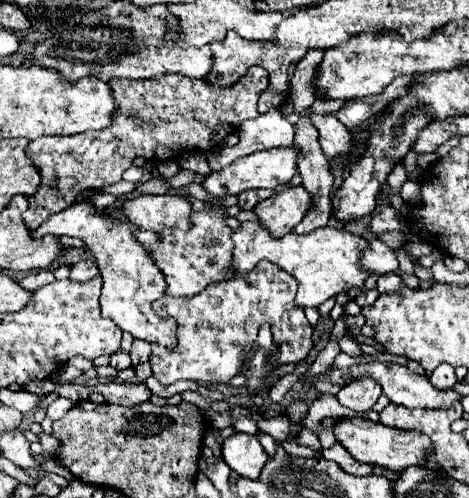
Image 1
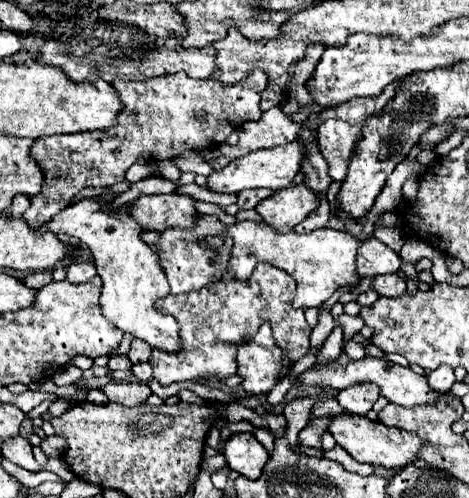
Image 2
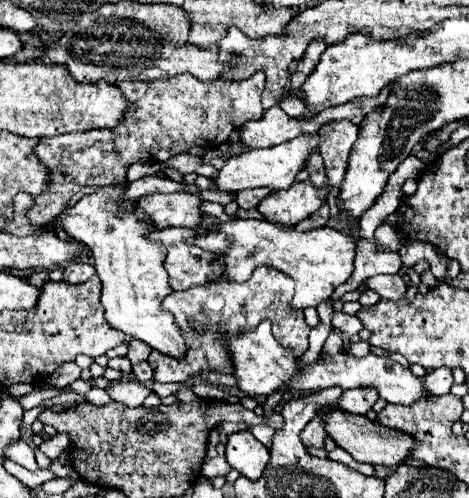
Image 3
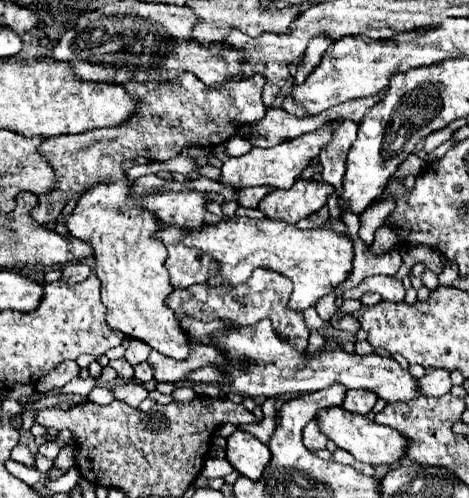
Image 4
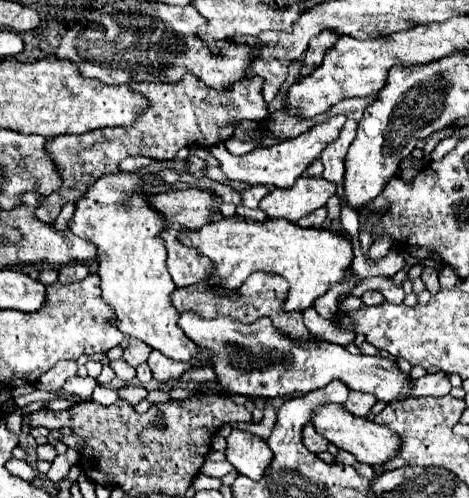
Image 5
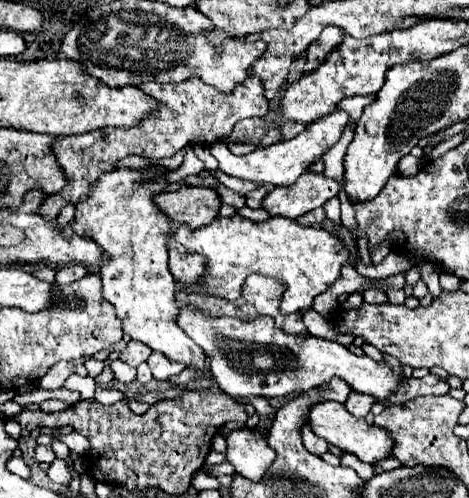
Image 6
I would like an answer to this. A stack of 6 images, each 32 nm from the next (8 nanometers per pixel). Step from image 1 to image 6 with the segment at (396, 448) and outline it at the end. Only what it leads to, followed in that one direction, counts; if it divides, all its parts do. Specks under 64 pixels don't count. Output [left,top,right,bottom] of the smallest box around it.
[308,402,392,464]

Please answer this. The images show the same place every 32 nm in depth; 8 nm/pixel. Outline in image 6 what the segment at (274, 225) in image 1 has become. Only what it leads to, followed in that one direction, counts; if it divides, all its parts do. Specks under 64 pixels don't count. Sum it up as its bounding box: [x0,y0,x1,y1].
[262,172,342,220]

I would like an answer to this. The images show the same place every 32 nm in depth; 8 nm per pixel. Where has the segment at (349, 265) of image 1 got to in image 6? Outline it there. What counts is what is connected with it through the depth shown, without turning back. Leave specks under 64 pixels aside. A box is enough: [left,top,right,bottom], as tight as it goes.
[174,214,348,314]

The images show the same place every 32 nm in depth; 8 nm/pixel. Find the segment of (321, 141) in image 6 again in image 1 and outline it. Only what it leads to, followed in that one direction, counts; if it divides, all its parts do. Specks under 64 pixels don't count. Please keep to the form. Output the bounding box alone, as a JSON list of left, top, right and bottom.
[204,146,300,196]

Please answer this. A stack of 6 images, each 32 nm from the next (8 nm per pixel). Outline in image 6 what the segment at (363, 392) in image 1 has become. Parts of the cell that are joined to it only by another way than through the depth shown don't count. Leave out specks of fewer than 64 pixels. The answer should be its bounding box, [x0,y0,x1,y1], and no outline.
[346,392,374,418]

